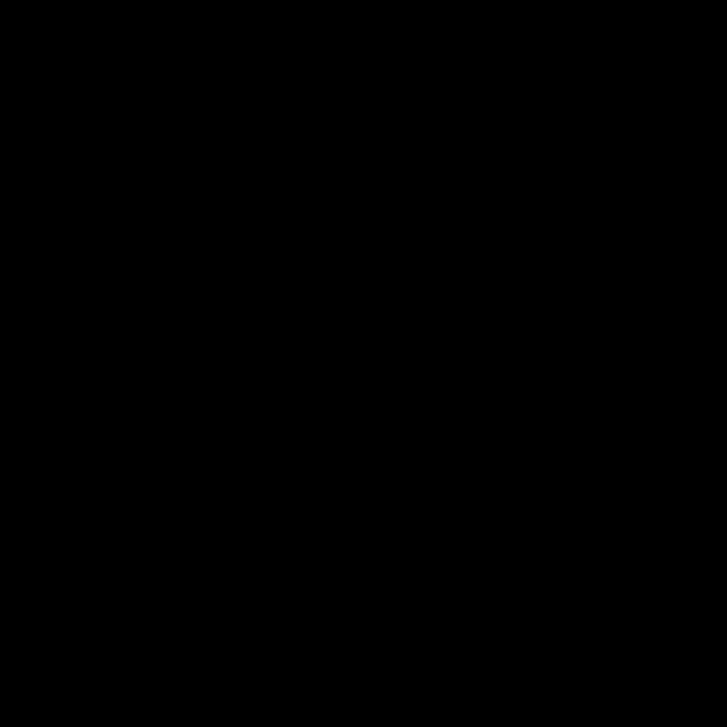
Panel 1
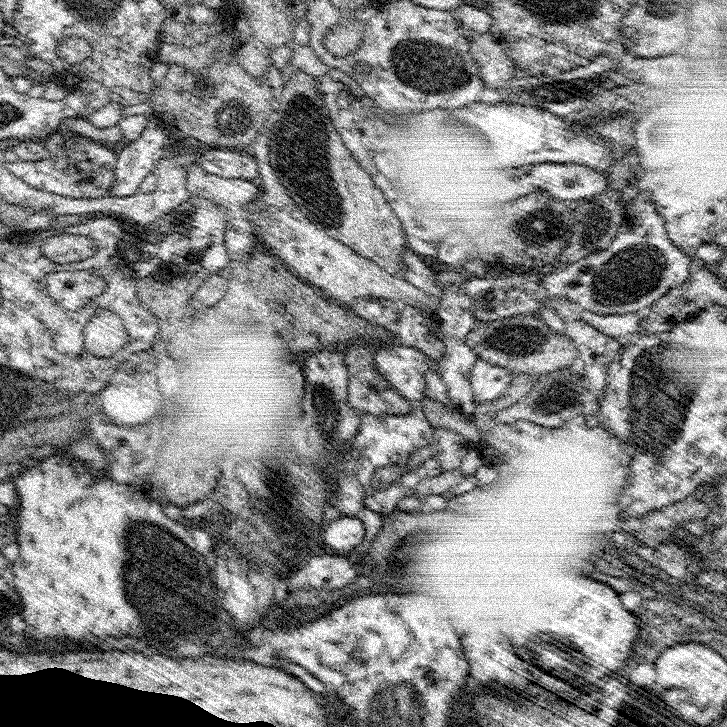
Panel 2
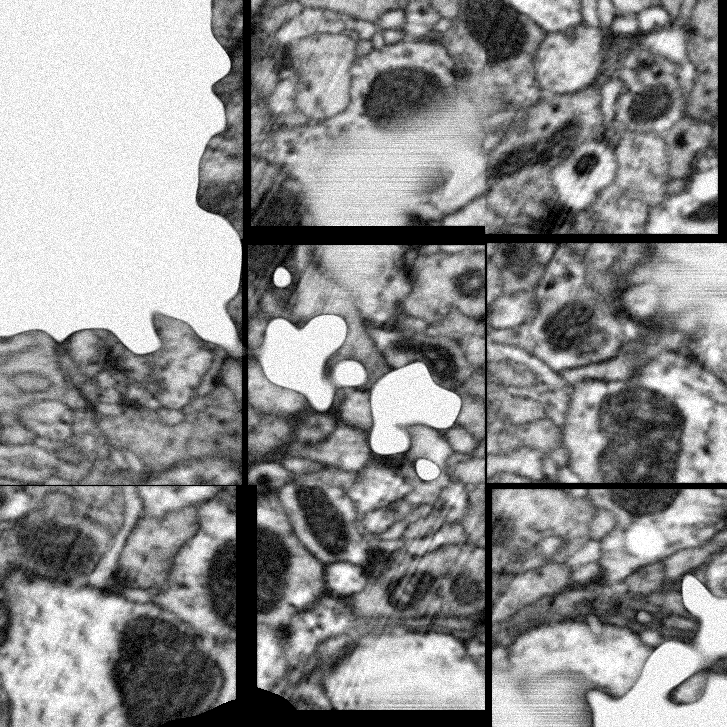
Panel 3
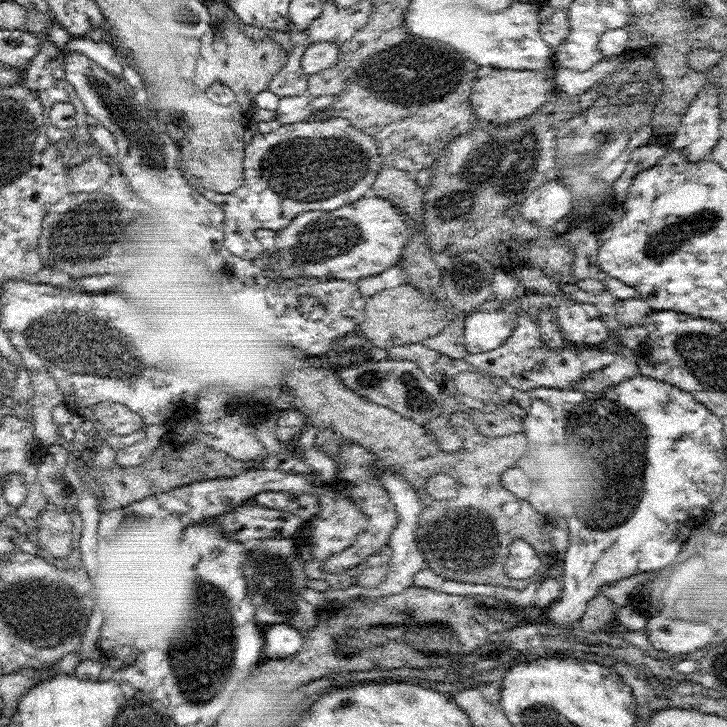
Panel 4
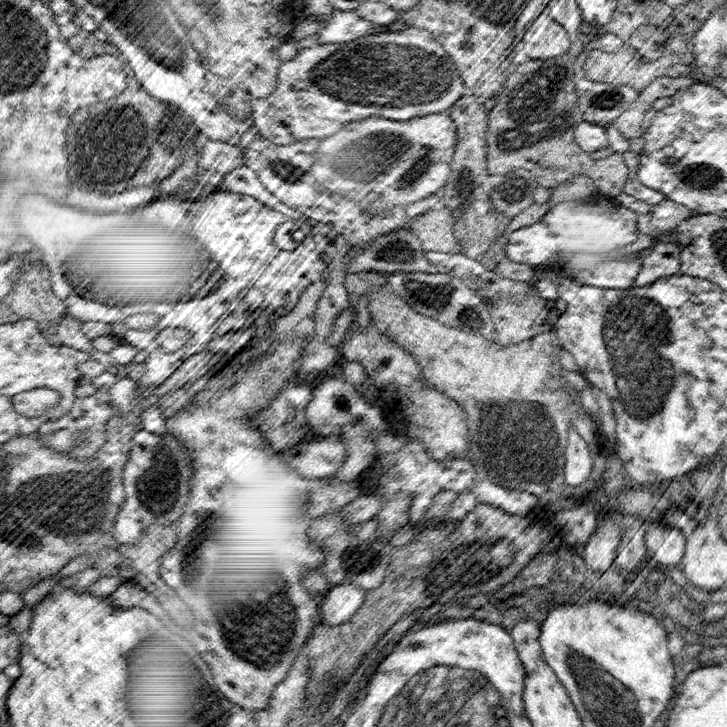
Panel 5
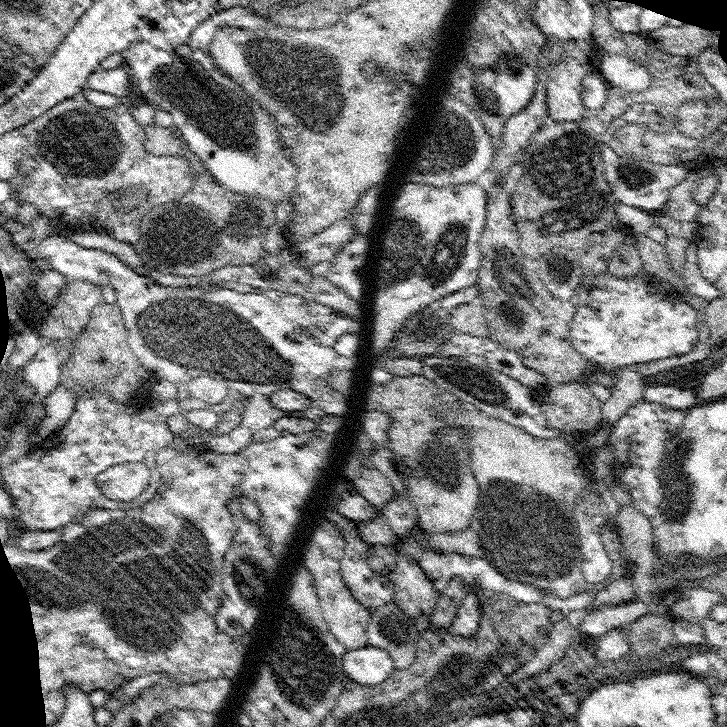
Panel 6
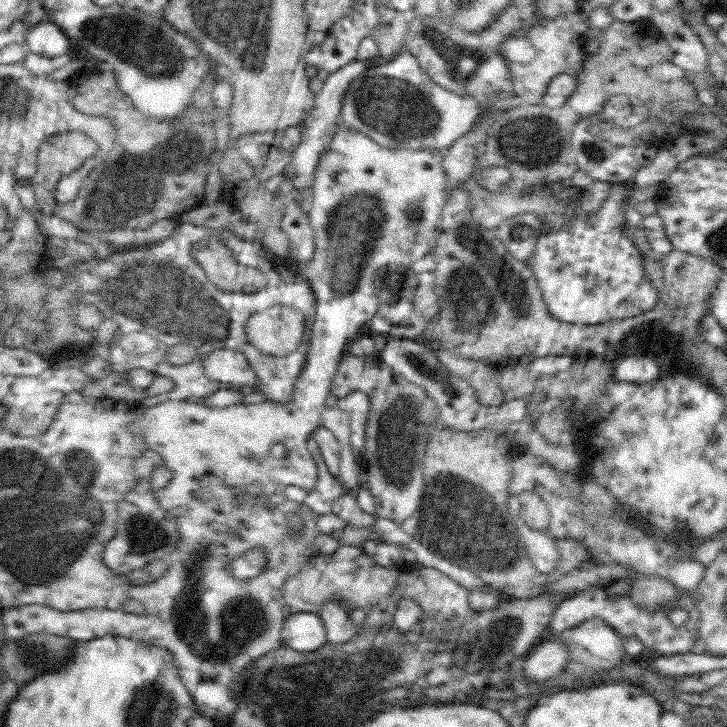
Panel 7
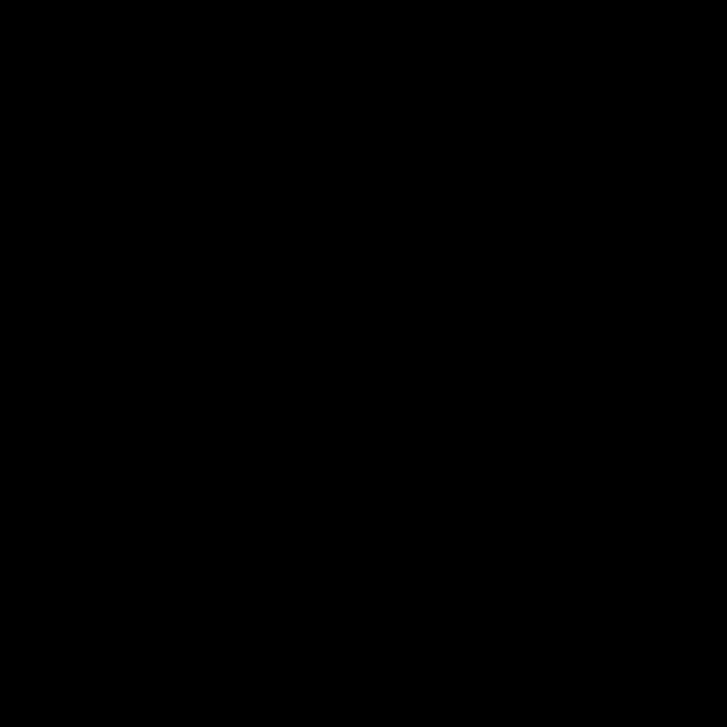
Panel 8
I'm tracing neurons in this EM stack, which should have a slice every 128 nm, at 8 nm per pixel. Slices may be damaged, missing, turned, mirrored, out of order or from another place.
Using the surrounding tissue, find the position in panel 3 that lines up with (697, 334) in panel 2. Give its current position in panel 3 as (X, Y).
(657, 381)

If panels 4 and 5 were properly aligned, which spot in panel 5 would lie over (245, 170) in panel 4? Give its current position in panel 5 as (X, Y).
(285, 78)

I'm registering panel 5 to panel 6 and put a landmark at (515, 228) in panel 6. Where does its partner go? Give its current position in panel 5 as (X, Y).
(481, 151)

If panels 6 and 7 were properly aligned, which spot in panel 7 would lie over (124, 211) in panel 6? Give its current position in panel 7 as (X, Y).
(57, 173)

